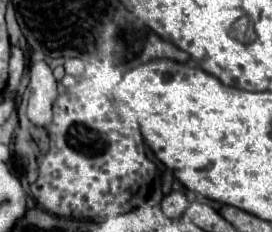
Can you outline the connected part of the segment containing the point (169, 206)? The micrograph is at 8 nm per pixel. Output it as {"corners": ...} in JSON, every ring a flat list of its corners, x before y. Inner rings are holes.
{"corners":[[172,192,162,202,162,210,166,216,182,216,186,212,186,208,188,208,188,200,186,200,184,192]]}

